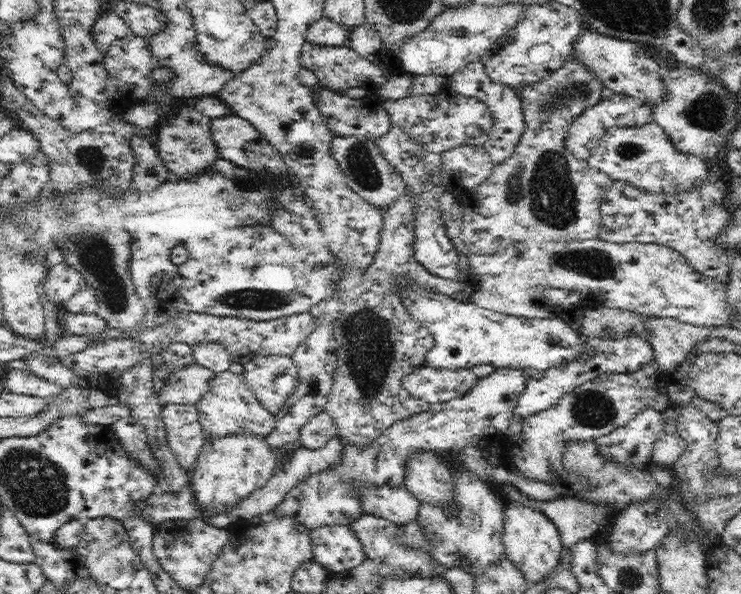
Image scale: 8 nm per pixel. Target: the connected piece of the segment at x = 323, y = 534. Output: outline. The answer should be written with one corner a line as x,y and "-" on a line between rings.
324,525
309,529
312,558
330,574
346,573
366,557
361,542
349,525

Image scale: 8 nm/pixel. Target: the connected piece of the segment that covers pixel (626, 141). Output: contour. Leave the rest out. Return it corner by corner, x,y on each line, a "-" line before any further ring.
656,121
640,126
610,126
592,150
588,162
614,180
628,180
638,188
654,192
686,190
706,178
706,162
701,156
682,152

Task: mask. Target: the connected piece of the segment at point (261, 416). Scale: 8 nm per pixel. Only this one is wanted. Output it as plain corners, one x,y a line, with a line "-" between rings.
235,367
224,372
217,373
213,378
210,392
207,392
196,404
198,406
200,422
203,424
205,438
212,436
224,436
234,432
252,432
260,436
268,436
275,431
277,423
276,415
270,412
254,391
246,384
244,377

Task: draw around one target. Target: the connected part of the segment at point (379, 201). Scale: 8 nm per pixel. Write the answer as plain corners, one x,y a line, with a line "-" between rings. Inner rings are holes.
335,134
330,142
332,156
346,177
347,185
371,205
390,207
396,198
408,189
407,182
401,172
388,162
377,139
367,134
350,134
342,136

